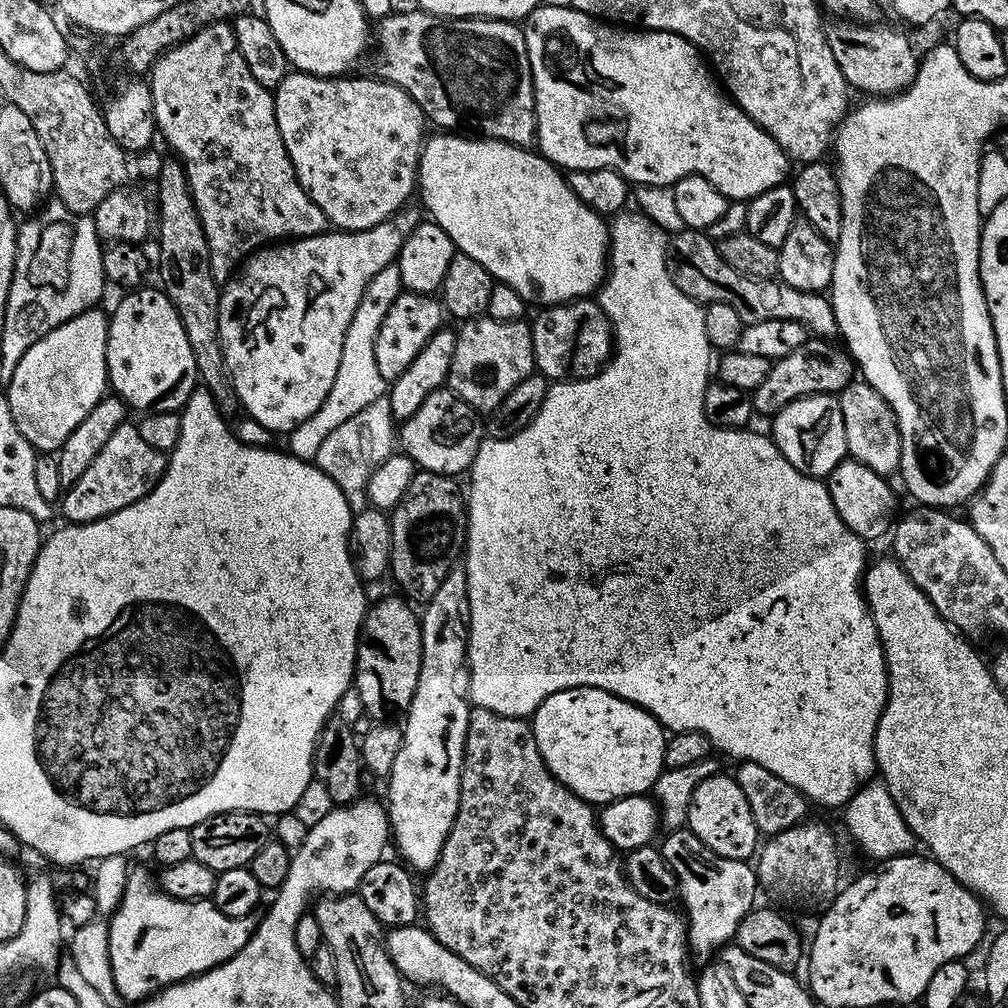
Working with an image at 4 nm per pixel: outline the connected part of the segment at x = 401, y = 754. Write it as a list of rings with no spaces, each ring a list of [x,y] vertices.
[[[458,562],[446,574],[442,586],[434,590],[431,600],[423,605],[420,616],[422,634],[422,666],[418,670],[418,690],[410,702],[402,723],[402,742],[398,754],[394,754],[394,766],[388,771],[388,800],[386,811],[390,836],[400,847],[403,863],[420,874],[431,872],[438,862],[442,846],[456,821],[460,805],[460,775],[464,769],[464,743],[468,733],[470,700],[462,691],[468,687],[468,629],[470,606],[468,605],[468,570]]]

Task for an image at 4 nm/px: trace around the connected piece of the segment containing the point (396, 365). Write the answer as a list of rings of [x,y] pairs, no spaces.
[[[401,291],[400,296],[394,298],[394,306],[390,306],[386,318],[382,318],[378,338],[374,338],[374,362],[378,362],[378,374],[382,374],[385,382],[397,380],[410,367],[410,362],[414,362],[422,346],[426,346],[426,342],[430,342],[430,338],[434,338],[434,334],[445,324],[444,305],[435,295]]]

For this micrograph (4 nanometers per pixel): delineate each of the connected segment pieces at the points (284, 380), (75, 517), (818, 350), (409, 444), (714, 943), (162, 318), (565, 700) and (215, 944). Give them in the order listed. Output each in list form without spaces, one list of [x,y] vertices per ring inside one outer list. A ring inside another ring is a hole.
[[[405,206],[389,220],[378,222],[378,226],[370,226],[361,232],[329,230],[317,236],[292,238],[287,242],[276,242],[271,246],[258,248],[241,263],[232,279],[223,285],[220,294],[220,313],[218,314],[220,345],[222,354],[226,358],[226,366],[230,370],[230,378],[234,382],[236,396],[240,399],[241,409],[251,419],[266,426],[273,434],[280,434],[280,432],[287,434],[294,431],[302,422],[306,422],[306,418],[310,418],[310,414],[314,414],[318,410],[318,406],[322,406],[322,402],[326,402],[326,394],[330,394],[330,386],[334,386],[334,377],[338,375],[338,362],[342,362],[342,341],[346,338],[346,326],[350,326],[350,318],[354,318],[354,310],[358,310],[358,302],[362,302],[362,294],[366,290],[366,286],[370,286],[370,278],[374,278],[374,274],[378,274],[378,270],[396,262],[406,238],[416,229],[417,224],[421,223],[421,209],[412,207]]]
[[[135,423],[120,424],[114,434],[110,434],[106,446],[98,450],[98,458],[86,466],[86,474],[82,474],[82,478],[78,478],[78,482],[63,493],[65,521],[88,524],[138,502],[162,479],[165,467],[165,453],[154,450],[154,446],[146,443],[142,434],[138,434]]]
[[[809,338],[798,350],[786,354],[786,358],[775,361],[766,374],[762,386],[751,393],[752,406],[757,413],[771,418],[790,402],[801,400],[803,396],[823,396],[839,394],[854,379],[854,361],[839,343],[828,338]]]
[[[447,386],[428,395],[426,402],[422,402],[412,417],[403,421],[398,428],[399,451],[410,457],[417,469],[453,478],[459,477],[459,472],[467,473],[471,469],[478,446],[484,439],[486,424],[481,413]]]
[[[687,826],[668,832],[665,837],[659,850],[678,878],[678,900],[684,903],[682,912],[688,926],[689,949],[700,956],[719,953],[735,937],[742,918],[757,903],[756,869],[747,860],[727,860],[714,854]]]
[[[159,287],[129,291],[110,312],[106,366],[111,391],[137,413],[179,412],[198,387],[194,350],[182,330],[182,318]]]
[[[571,688],[550,694],[536,707],[535,712],[530,717],[532,733],[538,742],[538,750],[546,762],[546,766],[552,771],[558,782],[562,782],[574,794],[578,794],[593,806],[603,806],[609,804],[611,800],[617,800],[623,796],[639,796],[647,793],[651,789],[653,782],[658,778],[658,774],[664,771],[664,745],[666,743],[665,729],[653,718],[647,710],[639,708],[637,704],[631,704],[629,700],[618,698],[601,688]]]
[[[133,867],[125,882],[123,896],[108,923],[109,962],[113,971],[114,986],[125,1001],[139,1002],[147,1000],[153,992],[159,992],[162,986],[176,984],[217,968],[222,962],[234,958],[242,946],[256,933],[258,923],[255,915],[242,918],[230,918],[218,910],[211,899],[179,900],[166,895],[162,890],[152,892],[152,884],[142,869]]]

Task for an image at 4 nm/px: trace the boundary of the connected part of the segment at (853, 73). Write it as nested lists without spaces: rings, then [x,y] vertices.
[[[843,18],[832,23],[836,24],[829,23],[826,28],[828,45],[849,89],[856,91],[857,88],[860,92],[868,92],[864,94],[869,97],[883,98],[895,96],[911,86],[916,77],[918,52],[916,56],[906,33],[890,28],[872,28],[876,26]]]

